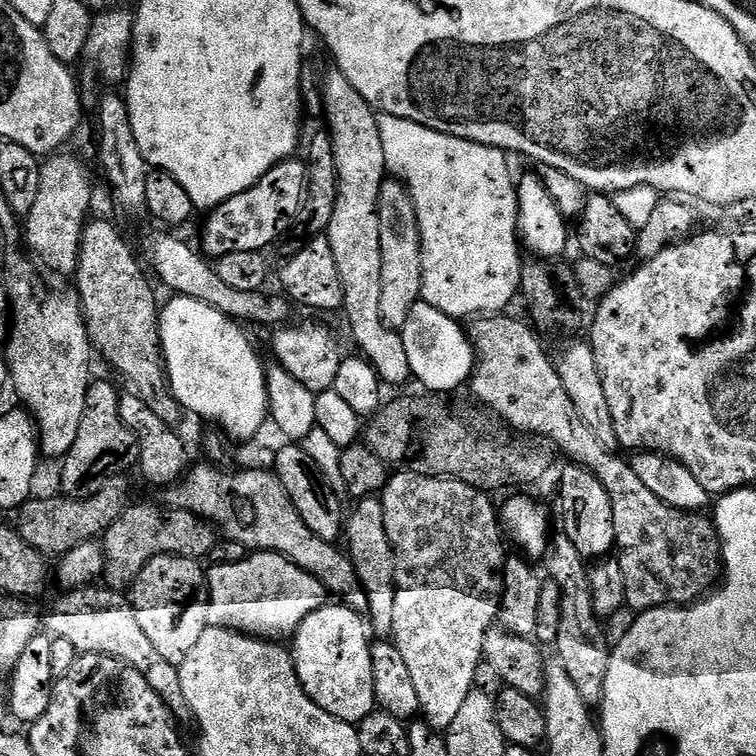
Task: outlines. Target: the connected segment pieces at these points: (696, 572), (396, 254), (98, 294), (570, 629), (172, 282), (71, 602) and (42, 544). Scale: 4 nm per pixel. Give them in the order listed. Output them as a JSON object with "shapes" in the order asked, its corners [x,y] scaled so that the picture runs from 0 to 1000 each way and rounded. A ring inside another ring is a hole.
{"shapes":[[[[640,415],[634,421],[626,422],[622,429],[622,448],[628,459],[632,472],[628,488],[622,504],[622,515],[646,540],[652,540],[669,560],[673,567],[687,569],[693,574],[702,574],[708,578],[721,577],[729,582],[734,590],[737,599],[742,604],[750,606],[755,612],[769,614],[775,622],[780,622],[791,632],[791,638],[796,638],[796,643],[802,643],[802,653],[807,653],[807,664],[812,669],[812,712],[815,713],[815,725],[817,726],[817,739],[823,749],[823,759],[828,759],[828,791],[831,792],[829,803],[837,804],[837,811],[857,810],[861,804],[882,804],[885,802],[909,802],[919,799],[922,794],[938,787],[948,776],[950,769],[955,762],[955,726],[952,724],[952,708],[947,705],[947,694],[940,687],[937,688],[931,680],[926,677],[903,677],[892,669],[886,669],[881,664],[876,664],[876,659],[870,659],[870,653],[860,653],[858,646],[844,632],[844,627],[839,627],[835,612],[829,607],[824,608],[820,603],[810,599],[811,594],[803,587],[798,587],[791,581],[791,574],[786,574],[786,569],[780,569],[780,563],[775,563],[775,558],[770,558],[769,550],[765,549],[765,541],[761,540],[759,532],[754,532],[754,521],[749,521],[749,511],[743,511],[743,500],[738,500],[738,489],[733,480],[731,472],[725,472],[725,466],[720,462],[720,455],[708,444],[702,427],[692,429],[688,423],[681,423],[673,415]]],[[[522,235],[509,237],[503,253],[500,294],[505,315],[505,418],[517,434],[529,437],[537,421],[542,421],[542,410],[557,401],[558,320],[542,257]]],[[[118,290],[111,298],[106,321],[106,351],[101,354],[98,380],[106,389],[106,405],[111,410],[111,425],[123,462],[143,475],[151,491],[164,496],[165,505],[175,512],[171,515],[183,528],[193,532],[193,537],[198,537],[214,558],[233,563],[241,552],[241,541],[228,524],[222,489],[217,485],[217,468],[212,458],[213,409],[209,402],[206,407],[202,372],[187,340],[181,339],[146,292]]],[[[737,708],[728,720],[722,737],[724,761],[741,776],[743,786],[743,817],[738,817],[738,844],[733,853],[734,872],[754,892],[754,902],[765,911],[765,918],[780,934],[792,933],[799,919],[802,886],[804,885],[804,865],[807,847],[799,837],[800,827],[786,812],[786,786],[780,786],[779,742],[754,717],[749,708]]],[[[212,306],[217,307],[204,308],[192,320],[189,337],[193,340],[194,353],[200,356],[204,365],[204,358],[206,358],[205,369],[208,372],[212,369],[224,381],[224,388],[257,394],[262,399],[272,399],[272,405],[283,405],[283,410],[299,415],[313,426],[329,423],[333,429],[365,429],[364,431],[376,431],[382,427],[381,417],[389,411],[389,407],[374,390],[349,392],[348,385],[308,384],[300,373],[294,373],[294,368],[288,368],[284,353],[261,329],[259,335],[246,319],[226,312],[222,308],[226,306]],[[193,337],[196,337],[196,344]]],[[[118,775],[86,782],[83,787],[74,799],[74,810],[66,811],[63,820],[61,815],[61,831],[70,843],[87,844],[108,865],[149,868],[177,881],[177,886],[187,889],[193,902],[198,902],[234,954],[254,952],[251,929],[246,929],[246,918],[241,918],[237,882],[209,865],[183,823],[173,792],[163,782],[142,775]]],[[[168,628],[152,630],[124,653],[112,661],[95,661],[83,653],[63,656],[60,661],[44,659],[24,673],[26,683],[19,689],[19,697],[45,728],[50,728],[61,738],[78,738],[86,735],[98,722],[115,714],[136,710],[138,702],[159,684],[164,673],[171,671]]]]}

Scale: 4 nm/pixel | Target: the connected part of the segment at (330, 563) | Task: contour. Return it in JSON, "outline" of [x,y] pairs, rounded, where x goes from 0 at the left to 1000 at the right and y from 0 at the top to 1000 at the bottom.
{"outline":[[[284,612],[253,615],[251,623],[237,638],[221,647],[226,671],[243,672],[269,688],[280,689],[295,708],[310,717],[320,717],[333,730],[366,730],[399,754],[418,762],[440,790],[454,791],[460,803],[478,812],[485,811],[487,791],[471,762],[459,729],[444,726],[443,718],[421,712],[394,680],[384,653],[364,627],[354,622],[329,618],[329,624],[295,624]]]}

